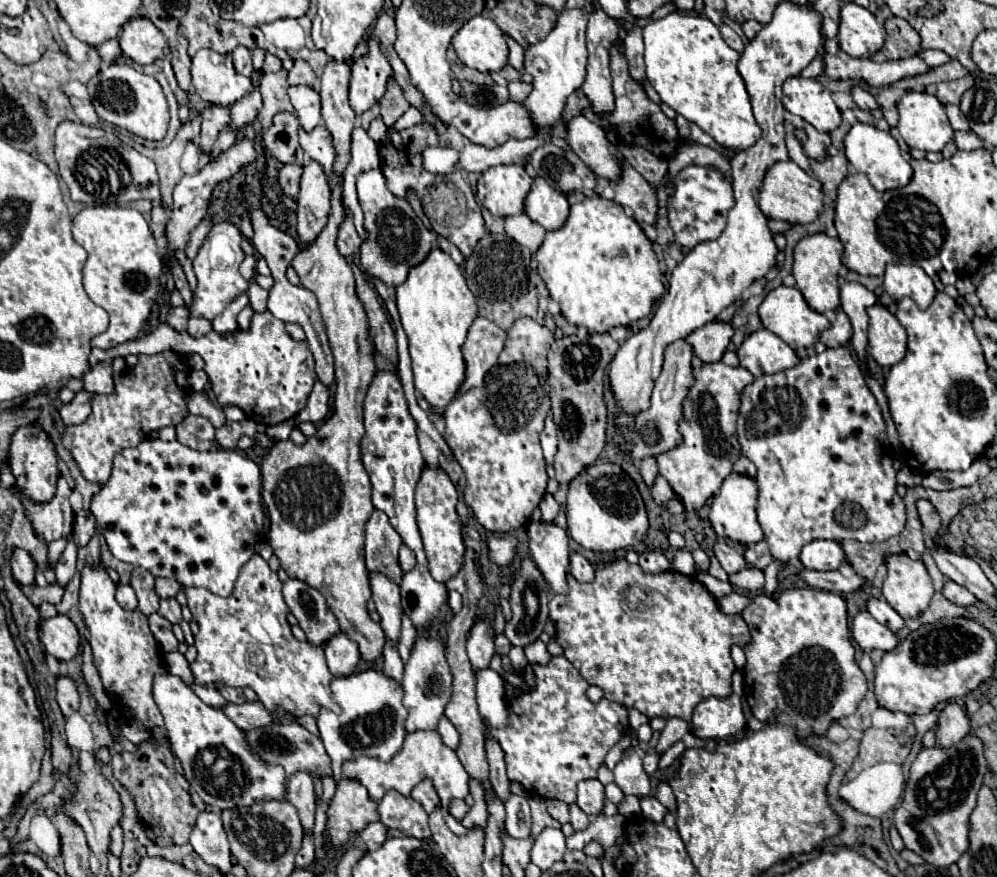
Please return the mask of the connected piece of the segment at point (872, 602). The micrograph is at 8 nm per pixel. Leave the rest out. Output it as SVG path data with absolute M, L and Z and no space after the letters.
M869 599L867 601L867 611L885 627L891 631L899 631L905 627L905 619L883 599Z

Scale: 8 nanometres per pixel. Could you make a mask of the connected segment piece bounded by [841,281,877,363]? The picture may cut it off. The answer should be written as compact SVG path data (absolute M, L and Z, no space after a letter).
M841 283L841 309L847 313L851 327L853 327L853 337L851 345L857 353L857 359L865 363L867 359L867 309L877 303L877 297L873 291L865 289L859 283Z

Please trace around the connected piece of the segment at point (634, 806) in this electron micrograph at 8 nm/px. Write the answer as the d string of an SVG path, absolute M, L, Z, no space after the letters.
M627 795L625 801L617 807L619 813L623 817L629 817L629 815L637 815L641 809L639 809L639 797L633 797L633 795Z

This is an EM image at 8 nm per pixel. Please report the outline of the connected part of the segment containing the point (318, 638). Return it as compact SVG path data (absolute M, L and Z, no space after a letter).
M287 579L283 583L283 597L291 613L297 617L299 627L307 633L309 643L323 645L331 633L339 631L337 617L327 607L325 597L305 581Z

